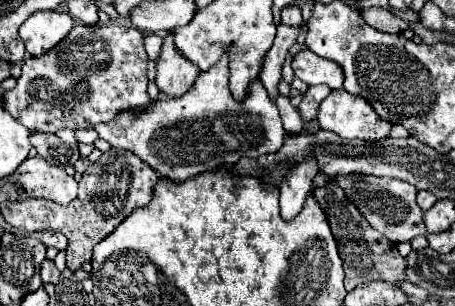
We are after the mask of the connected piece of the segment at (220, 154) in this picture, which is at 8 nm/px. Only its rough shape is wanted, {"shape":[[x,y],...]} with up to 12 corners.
{"shape":[[225,57],[185,95],[95,125],[177,183],[277,153],[259,79],[233,99]]}

